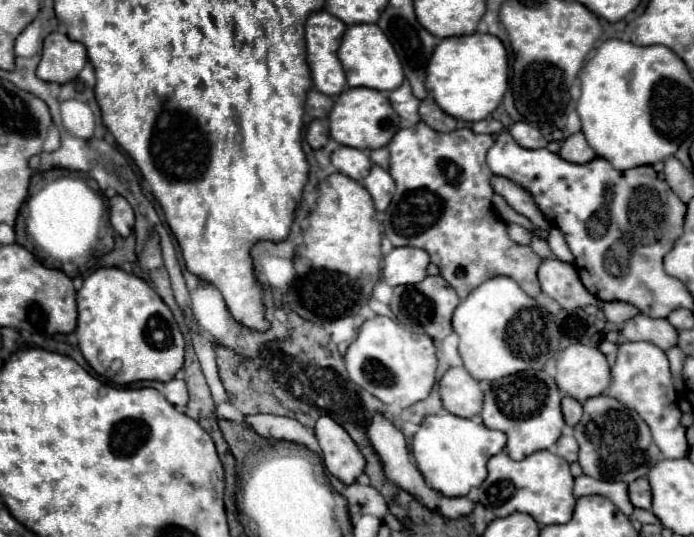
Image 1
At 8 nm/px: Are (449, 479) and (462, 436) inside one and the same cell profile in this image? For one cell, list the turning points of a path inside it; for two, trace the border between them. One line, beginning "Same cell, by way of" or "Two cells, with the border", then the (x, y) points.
Same cell, by way of (456, 457)

